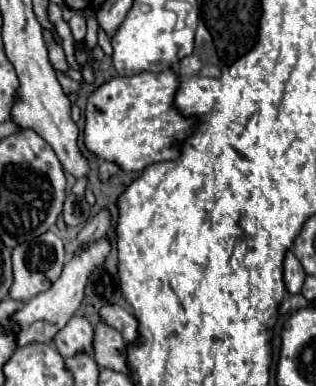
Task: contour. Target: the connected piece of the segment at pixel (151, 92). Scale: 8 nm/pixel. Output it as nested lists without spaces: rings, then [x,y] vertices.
[[[173,70],[165,72],[143,72],[137,76],[117,76],[109,82],[101,84],[91,92],[85,106],[85,130],[83,130],[83,144],[89,152],[99,156],[101,160],[117,164],[125,172],[141,172],[147,164],[175,160],[179,150],[175,148],[193,132],[193,120],[185,120],[179,116],[177,108],[173,106],[173,98],[177,92],[179,80]]]

